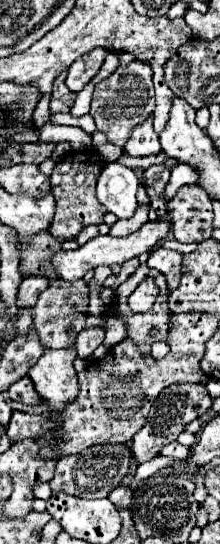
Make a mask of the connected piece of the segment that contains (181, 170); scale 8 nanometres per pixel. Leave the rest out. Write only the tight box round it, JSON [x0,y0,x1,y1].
[165,163,199,199]

